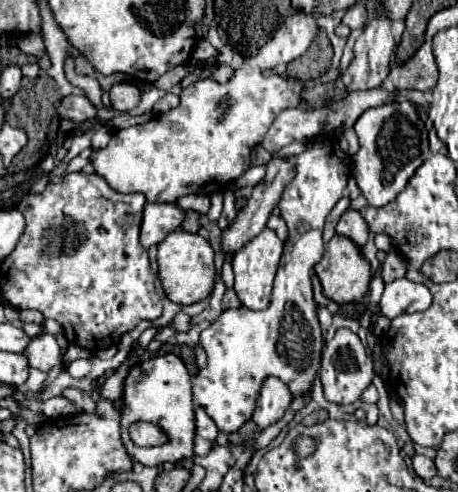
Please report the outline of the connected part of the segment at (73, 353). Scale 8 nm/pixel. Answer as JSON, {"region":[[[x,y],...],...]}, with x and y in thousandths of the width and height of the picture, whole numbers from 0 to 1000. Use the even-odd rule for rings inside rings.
{"region":[[[153,701],[148,709],[144,709],[144,722],[140,722],[140,734],[135,734],[135,754],[144,754],[144,746],[148,746],[148,738],[157,738],[162,730],[197,730],[201,726],[201,717],[192,713],[192,709],[179,709],[179,705],[170,705],[170,701]]]}

